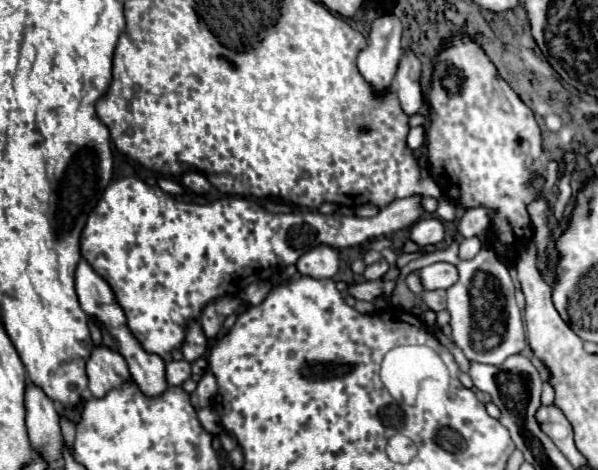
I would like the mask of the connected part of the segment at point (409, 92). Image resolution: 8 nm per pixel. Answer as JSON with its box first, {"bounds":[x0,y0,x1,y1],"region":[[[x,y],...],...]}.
{"bounds":[393,49,423,115],"region":[[[403,49],[401,63],[397,67],[397,75],[393,79],[393,87],[397,87],[397,97],[401,101],[401,107],[407,115],[413,115],[423,109],[423,93],[419,85],[421,77],[421,61],[411,49]]]}

